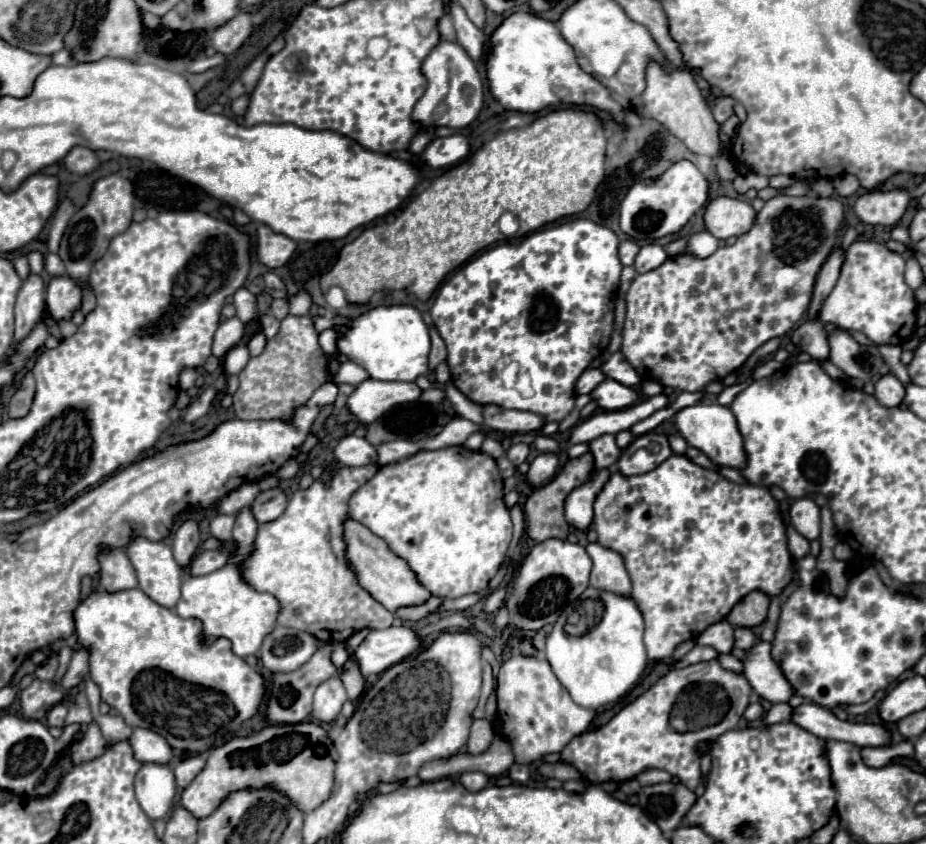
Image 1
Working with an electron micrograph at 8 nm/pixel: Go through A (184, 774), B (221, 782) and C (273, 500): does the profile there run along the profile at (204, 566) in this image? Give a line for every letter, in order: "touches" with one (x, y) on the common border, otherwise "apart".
A: apart
B: apart
C: apart

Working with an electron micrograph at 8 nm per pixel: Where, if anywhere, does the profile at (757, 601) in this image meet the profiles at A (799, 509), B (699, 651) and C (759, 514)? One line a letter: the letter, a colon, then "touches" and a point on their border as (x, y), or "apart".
A: apart
B: apart
C: touches (745, 595)

